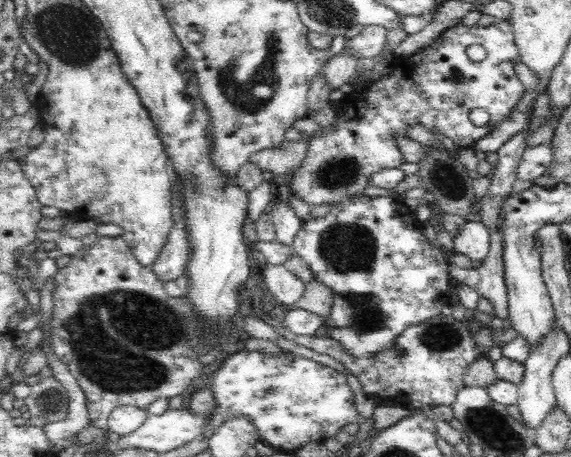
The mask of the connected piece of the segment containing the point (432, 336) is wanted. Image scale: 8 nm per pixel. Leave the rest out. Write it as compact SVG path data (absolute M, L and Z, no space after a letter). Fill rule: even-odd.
M441 313L419 325L407 327L393 343L391 349L373 355L371 359L359 359L349 355L342 345L332 337L295 335L285 325L269 315L257 315L261 320L273 326L284 338L297 342L303 347L324 353L343 363L360 381L365 394L377 399L389 398L395 405L406 407L410 401L421 401L427 406L451 406L459 389L465 386L467 368L475 361L474 338L471 337L469 326L453 316Z

